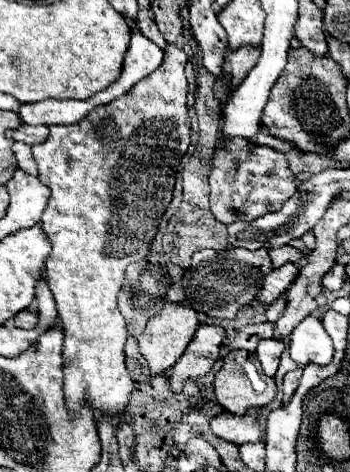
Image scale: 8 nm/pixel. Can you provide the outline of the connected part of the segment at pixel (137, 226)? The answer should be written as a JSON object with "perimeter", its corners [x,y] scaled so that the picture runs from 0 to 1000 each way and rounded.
{"perimeter":[[[486,93],[480,106],[469,106],[469,131],[451,148],[394,174],[354,208],[280,225],[217,267],[143,267],[137,297],[91,309],[109,347],[109,377],[149,407],[120,453],[120,487],[149,513],[149,538],[131,555],[126,585],[154,623],[189,712],[183,843],[200,877],[223,877],[240,856],[251,856],[280,881],[314,881],[343,894],[383,826],[383,809],[354,771],[360,686],[331,648],[331,627],[349,610],[366,559],[417,547],[429,534],[457,462],[491,424],[509,339],[543,309],[543,254],[531,225],[537,174],[526,161],[531,127],[526,106]]]}

